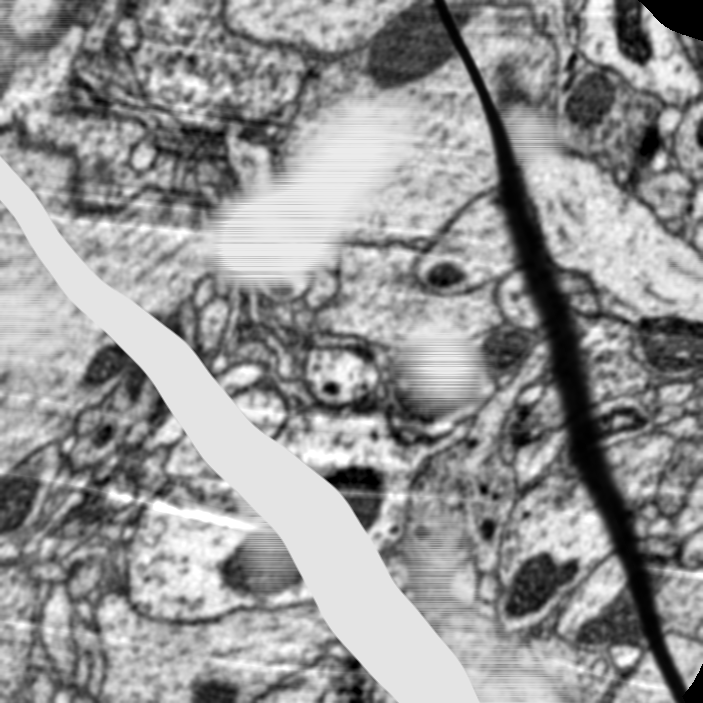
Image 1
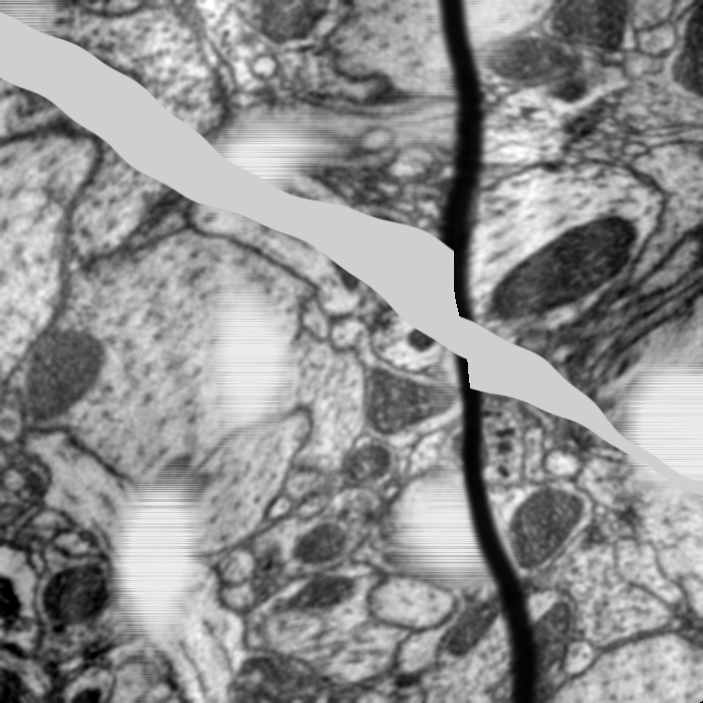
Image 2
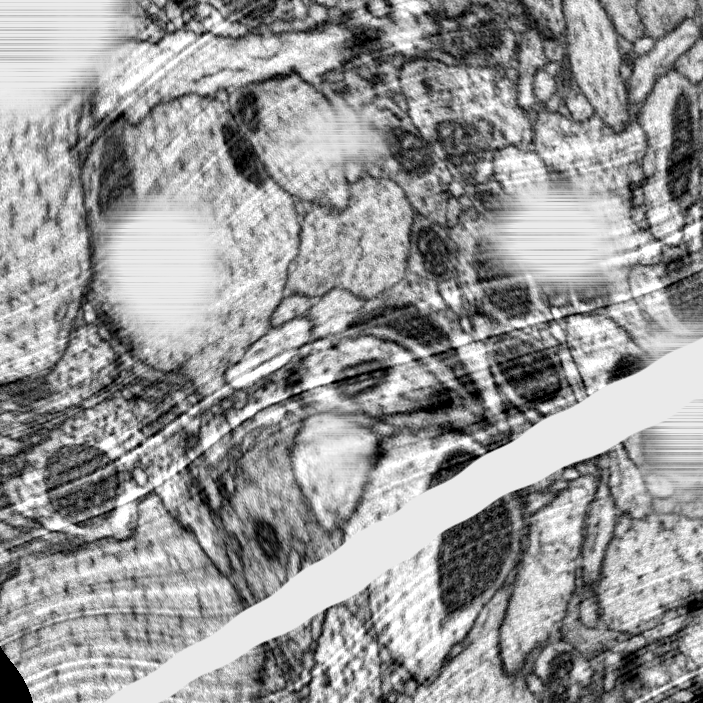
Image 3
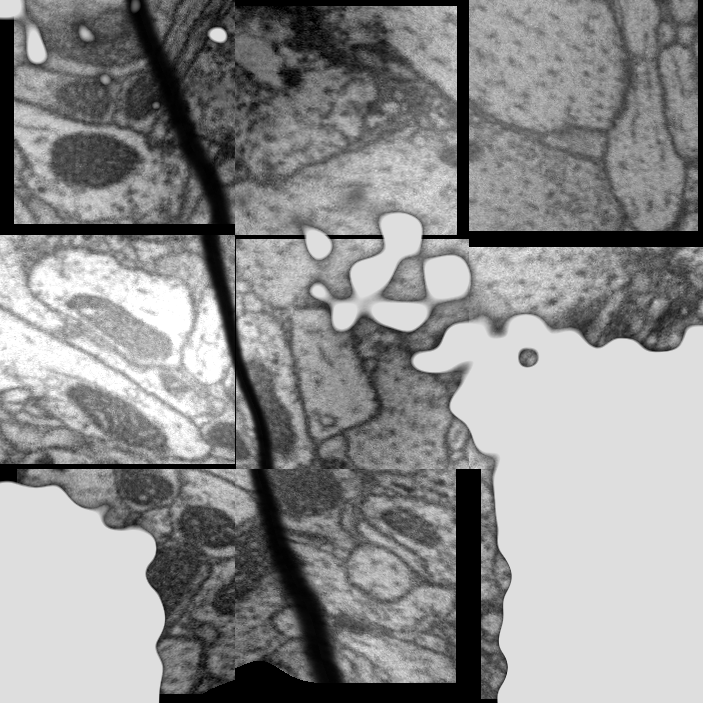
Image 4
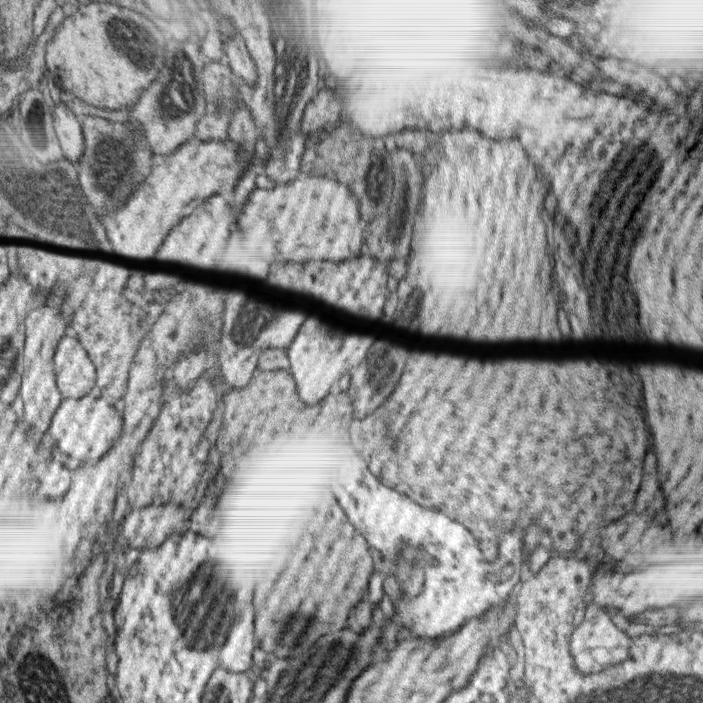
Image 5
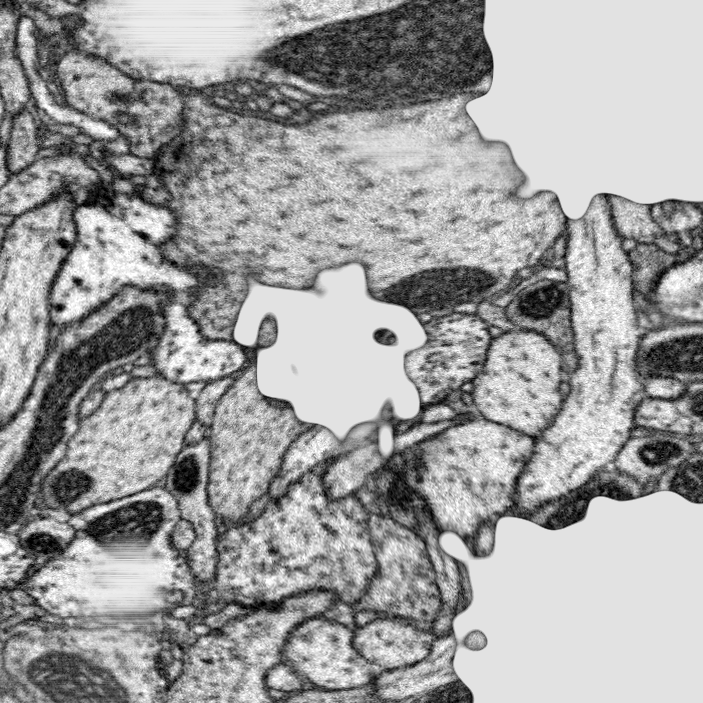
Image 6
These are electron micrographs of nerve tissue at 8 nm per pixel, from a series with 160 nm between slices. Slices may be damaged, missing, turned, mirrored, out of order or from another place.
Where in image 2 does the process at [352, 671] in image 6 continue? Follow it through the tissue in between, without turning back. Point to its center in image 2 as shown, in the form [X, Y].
[408, 601]

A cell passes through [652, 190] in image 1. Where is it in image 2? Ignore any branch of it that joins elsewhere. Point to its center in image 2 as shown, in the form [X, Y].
[133, 680]

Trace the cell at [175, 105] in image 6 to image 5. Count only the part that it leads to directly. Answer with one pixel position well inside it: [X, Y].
[638, 536]

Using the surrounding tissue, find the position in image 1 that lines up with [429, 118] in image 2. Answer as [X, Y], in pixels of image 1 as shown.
[171, 321]

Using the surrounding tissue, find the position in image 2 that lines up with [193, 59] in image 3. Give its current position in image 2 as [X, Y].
[100, 501]

